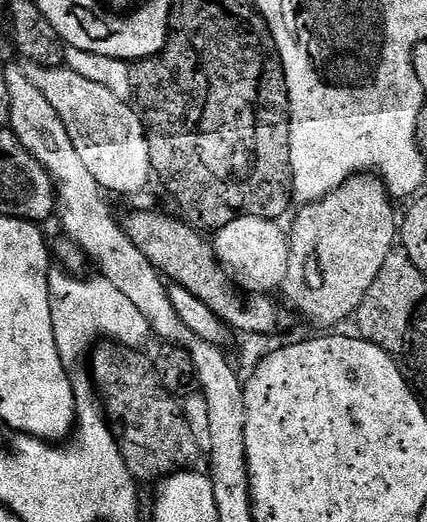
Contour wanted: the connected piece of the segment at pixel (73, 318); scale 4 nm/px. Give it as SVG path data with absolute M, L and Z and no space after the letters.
M63 268L48 271L48 300L52 316L52 339L60 361L69 364L79 354L87 355L95 338L111 340L125 348L139 347L144 333L149 333L148 321L110 284L103 276L96 276L93 282L83 282L80 276L73 276Z

